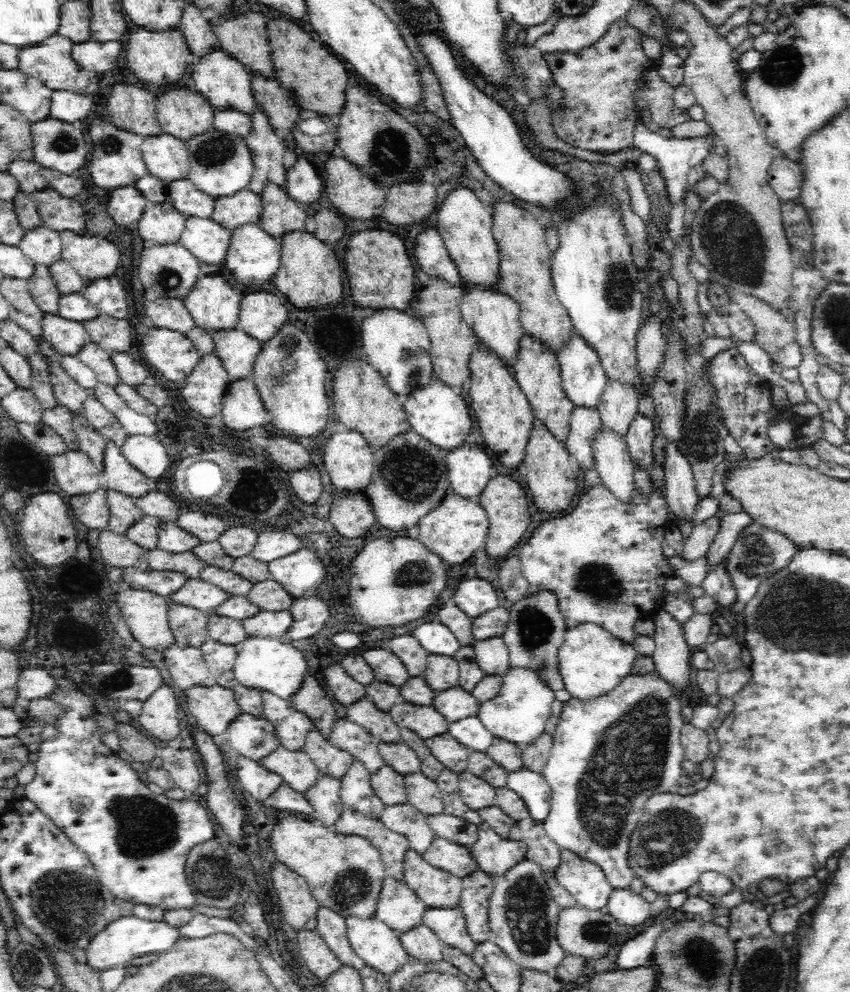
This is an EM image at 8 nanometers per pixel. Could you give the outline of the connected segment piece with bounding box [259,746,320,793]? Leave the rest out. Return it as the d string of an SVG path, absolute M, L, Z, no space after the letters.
M278 746L259 760L259 763L270 772L275 772L283 778L283 782L296 792L305 793L320 772L312 759L303 751Z

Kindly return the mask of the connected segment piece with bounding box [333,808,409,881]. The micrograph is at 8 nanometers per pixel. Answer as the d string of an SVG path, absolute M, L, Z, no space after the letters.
M350 808L342 810L333 827L338 833L355 834L370 840L372 846L375 846L381 854L381 861L384 863L387 876L404 881L404 856L409 849L409 840L404 835L386 828L381 819L376 820L374 817L364 816L364 813Z

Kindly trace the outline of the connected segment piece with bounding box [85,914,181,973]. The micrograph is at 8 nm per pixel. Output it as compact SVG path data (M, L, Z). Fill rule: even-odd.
M126 915L121 916L118 920L112 921L104 930L101 930L93 936L85 948L87 955L87 964L98 973L103 970L110 970L118 964L124 964L138 956L150 954L150 952L161 954L166 952L168 948L172 948L172 944L176 944L176 940L181 937L178 927L174 927L167 922L142 920L137 916Z

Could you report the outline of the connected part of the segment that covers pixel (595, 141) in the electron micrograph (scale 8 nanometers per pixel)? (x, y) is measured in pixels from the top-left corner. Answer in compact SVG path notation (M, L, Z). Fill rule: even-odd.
M620 18L610 24L608 31L598 42L582 48L579 52L543 54L552 79L560 89L564 89L563 104L567 107L558 107L551 114L551 123L558 138L572 146L589 150L595 153L612 154L633 147L633 132L636 120L644 108L650 110L651 120L660 128L669 128L680 124L680 116L674 114L674 88L668 86L662 77L658 76L658 59L646 57L643 46L643 34L635 28L629 18Z

